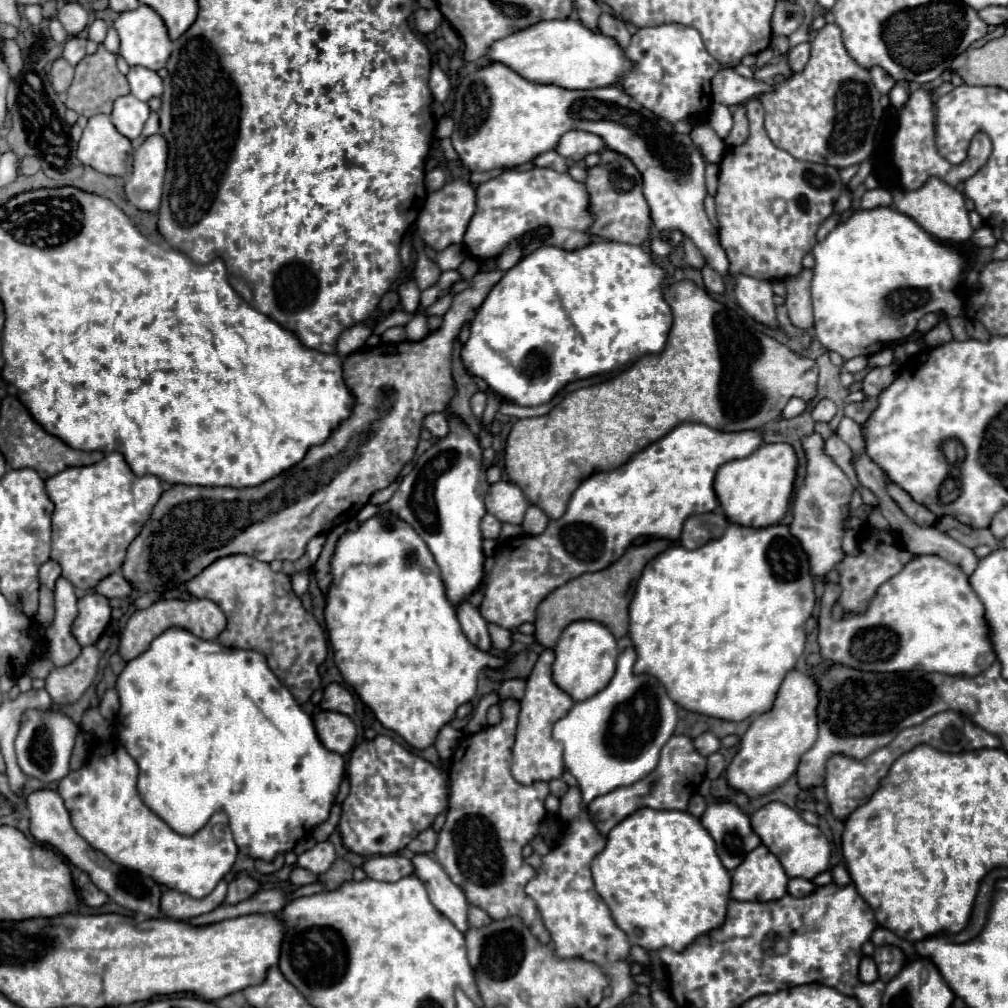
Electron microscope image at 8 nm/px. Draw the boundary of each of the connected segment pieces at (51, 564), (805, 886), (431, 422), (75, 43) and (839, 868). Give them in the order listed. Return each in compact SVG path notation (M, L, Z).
M46 561L42 567L40 567L40 583L48 585L50 589L54 589L54 581L60 577L60 565L56 561Z
M790 879L788 881L788 893L794 897L804 897L804 895L812 893L814 889L816 889L816 885L810 881L802 881L802 879Z
M430 413L430 415L426 415L424 421L422 421L422 425L424 425L434 437L438 437L438 439L442 439L442 437L448 435L448 421L446 421L444 413Z
M70 37L64 45L64 59L72 65L78 65L78 61L86 55L86 43L88 39L82 39L82 37Z
M842 863L834 865L834 867L830 869L830 873L832 873L836 885L848 885L848 883L850 883L850 875L848 875L848 871L846 871L846 867L844 867Z

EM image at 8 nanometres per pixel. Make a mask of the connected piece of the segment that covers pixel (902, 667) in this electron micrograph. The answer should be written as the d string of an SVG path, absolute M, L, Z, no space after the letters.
M920 555L906 563L898 575L878 587L878 593L872 597L864 613L846 613L842 619L834 621L822 605L818 615L818 645L822 657L830 661L848 665L852 669L880 673L920 669L926 673L974 677L996 661L992 643L988 639L988 625L984 621L984 605L972 591L962 569L942 561L942 557L936 555Z

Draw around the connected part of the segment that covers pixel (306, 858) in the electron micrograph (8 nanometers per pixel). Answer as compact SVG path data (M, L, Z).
M322 841L322 843L316 843L312 849L304 851L302 855L298 855L296 865L320 875L320 873L326 873L330 869L334 859L336 859L334 845L330 841Z

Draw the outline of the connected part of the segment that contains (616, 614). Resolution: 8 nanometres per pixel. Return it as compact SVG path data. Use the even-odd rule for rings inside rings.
M654 539L642 547L630 547L614 565L610 565L598 573L584 573L582 577L576 577L574 581L568 581L566 585L554 589L554 593L550 593L550 597L546 597L538 605L538 613L534 619L536 641L546 649L554 649L562 629L566 625L570 625L572 621L582 621L582 619L592 619L592 621L606 625L614 633L616 639L624 637L628 633L628 605L632 601L630 585L634 585L638 581L644 565L652 557L662 553L668 545L670 543L666 539Z

